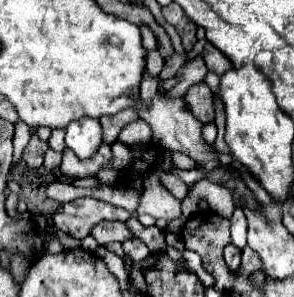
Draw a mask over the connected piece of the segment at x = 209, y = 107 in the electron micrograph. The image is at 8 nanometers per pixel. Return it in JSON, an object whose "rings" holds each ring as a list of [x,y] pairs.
{"rings":[[[204,82],[190,86],[184,98],[190,104],[190,110],[194,112],[194,116],[198,116],[202,124],[208,124],[214,120],[214,96]]]}

